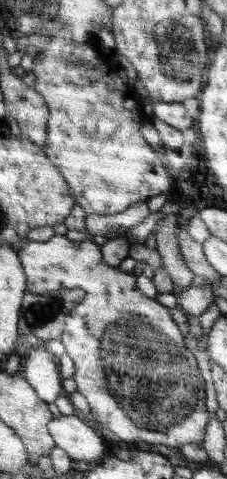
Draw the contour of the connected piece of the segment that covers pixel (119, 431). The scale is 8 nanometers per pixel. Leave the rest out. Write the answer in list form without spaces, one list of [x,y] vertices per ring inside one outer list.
[[[56,234],[45,242],[27,241],[18,247],[18,255],[26,276],[27,291],[58,293],[66,289],[83,289],[86,292],[81,302],[65,317],[60,340],[76,368],[72,376],[76,391],[86,399],[90,415],[100,422],[104,433],[125,442],[142,441],[179,450],[187,444],[202,443],[209,422],[205,380],[200,375],[196,356],[186,347],[170,308],[143,295],[135,283],[137,276],[132,272],[107,265],[97,238],[72,241],[65,235]]]

